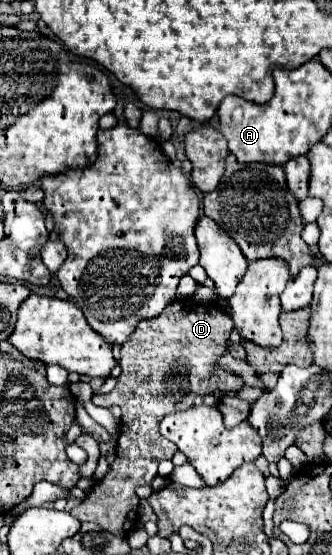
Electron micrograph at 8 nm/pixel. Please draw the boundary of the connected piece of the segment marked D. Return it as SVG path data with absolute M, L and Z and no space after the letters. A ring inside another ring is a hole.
M174 300L160 316L138 324L136 332L120 350L122 374L116 388L108 394L92 396L96 406L116 404L122 408L116 460L104 480L96 482L88 498L70 512L72 516L80 522L94 522L124 538L136 528L140 502L134 492L136 486L152 484L158 476L158 462L164 458L170 460L178 452L176 444L166 440L158 430L162 416L190 408L194 396L214 394L214 390L232 392L244 386L240 376L218 368L232 328L232 318L220 306L198 304L194 300Z

